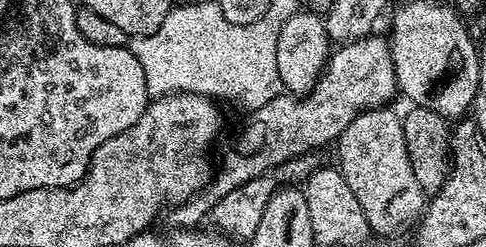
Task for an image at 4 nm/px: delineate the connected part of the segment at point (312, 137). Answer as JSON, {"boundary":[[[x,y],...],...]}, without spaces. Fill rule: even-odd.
{"boundary":[[[379,34],[363,36],[361,40],[352,40],[339,45],[340,48],[327,57],[322,71],[315,84],[307,92],[300,94],[281,94],[264,106],[249,111],[240,124],[240,133],[236,141],[224,152],[224,157],[219,157],[218,167],[210,183],[203,192],[198,192],[184,203],[175,205],[167,213],[168,220],[173,229],[196,228],[211,213],[212,207],[220,201],[223,196],[230,194],[238,186],[250,182],[259,176],[265,176],[273,168],[282,166],[290,158],[301,156],[307,152],[324,150],[328,143],[339,141],[340,135],[358,118],[358,114],[369,112],[372,108],[382,108],[389,103],[392,95],[397,95],[396,86],[396,63],[392,57],[392,45],[387,39],[384,40]]]}

